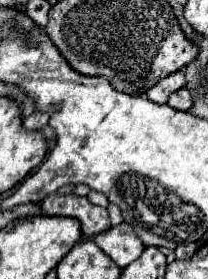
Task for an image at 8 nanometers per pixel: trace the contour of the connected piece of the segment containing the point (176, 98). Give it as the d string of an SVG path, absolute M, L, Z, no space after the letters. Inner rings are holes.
M180 88L178 92L170 94L168 104L170 104L174 110L186 110L186 112L188 112L188 110L192 108L192 94L190 94L190 90Z

